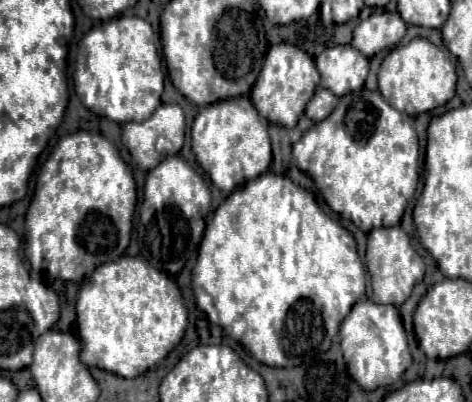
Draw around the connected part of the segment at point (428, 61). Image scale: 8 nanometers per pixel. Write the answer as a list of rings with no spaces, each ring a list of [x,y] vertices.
[[[413,39],[407,47],[395,47],[381,63],[379,69],[379,91],[391,107],[409,115],[419,115],[435,107],[445,105],[455,95],[455,65],[453,61],[431,41]]]

